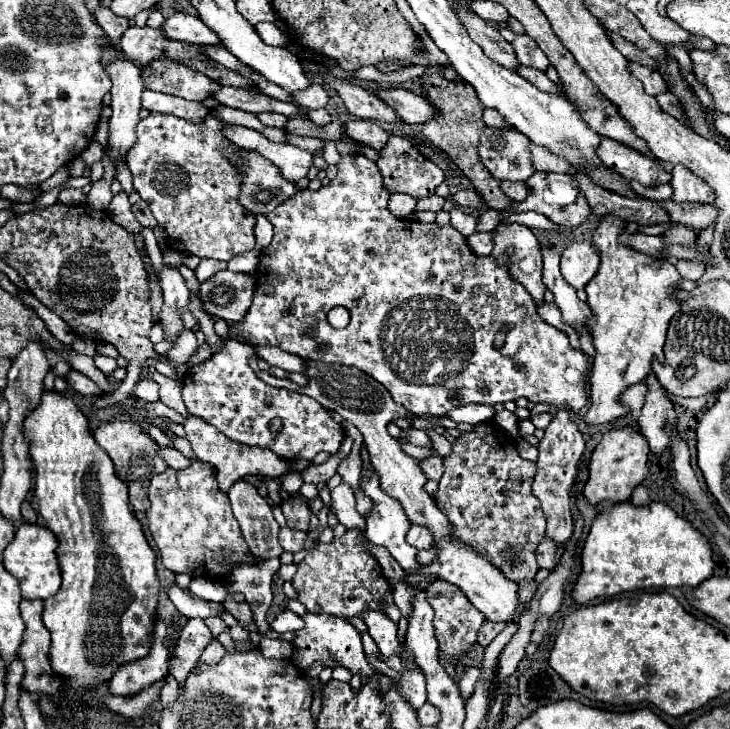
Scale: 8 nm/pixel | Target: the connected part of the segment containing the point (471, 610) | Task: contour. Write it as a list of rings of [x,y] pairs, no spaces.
[[[435,580],[427,588],[427,592],[429,592],[429,604],[435,610],[433,628],[435,628],[435,636],[439,642],[439,654],[445,654],[451,658],[463,656],[477,642],[477,632],[479,632],[485,616],[467,600],[467,596],[457,586],[453,586],[445,580]]]

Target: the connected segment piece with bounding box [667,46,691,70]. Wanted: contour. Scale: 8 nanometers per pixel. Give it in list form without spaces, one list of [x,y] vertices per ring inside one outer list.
[[[669,46],[667,48],[667,52],[669,52],[669,56],[673,56],[683,68],[687,68],[687,70],[691,70],[691,60],[689,60],[689,52],[685,50],[685,48],[673,48],[673,46]]]

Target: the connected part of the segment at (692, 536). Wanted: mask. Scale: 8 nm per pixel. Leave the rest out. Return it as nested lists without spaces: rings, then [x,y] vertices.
[[[621,502],[599,512],[591,522],[581,550],[581,574],[571,588],[571,598],[583,604],[599,596],[643,588],[695,588],[713,576],[713,566],[707,538],[667,504],[633,506],[631,502]]]

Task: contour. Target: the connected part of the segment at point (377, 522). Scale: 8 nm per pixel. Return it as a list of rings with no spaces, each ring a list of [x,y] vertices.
[[[363,465],[361,472],[361,492],[373,502],[373,508],[369,510],[369,514],[365,516],[367,520],[367,538],[373,542],[373,544],[379,544],[379,546],[385,546],[389,550],[389,554],[401,564],[403,570],[411,570],[411,568],[421,568],[421,564],[417,562],[417,548],[409,546],[405,536],[411,528],[411,522],[407,518],[407,514],[403,512],[399,500],[387,496],[381,486],[379,486],[379,476],[374,471],[373,467]]]

